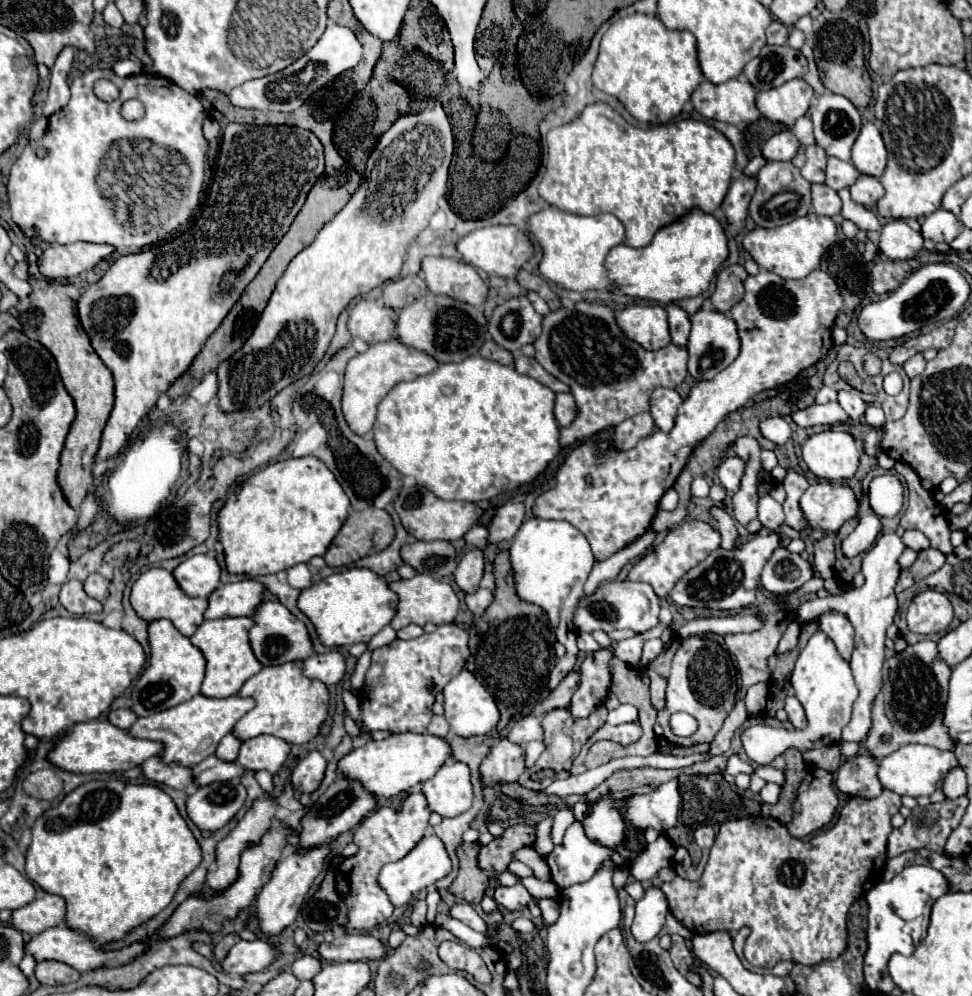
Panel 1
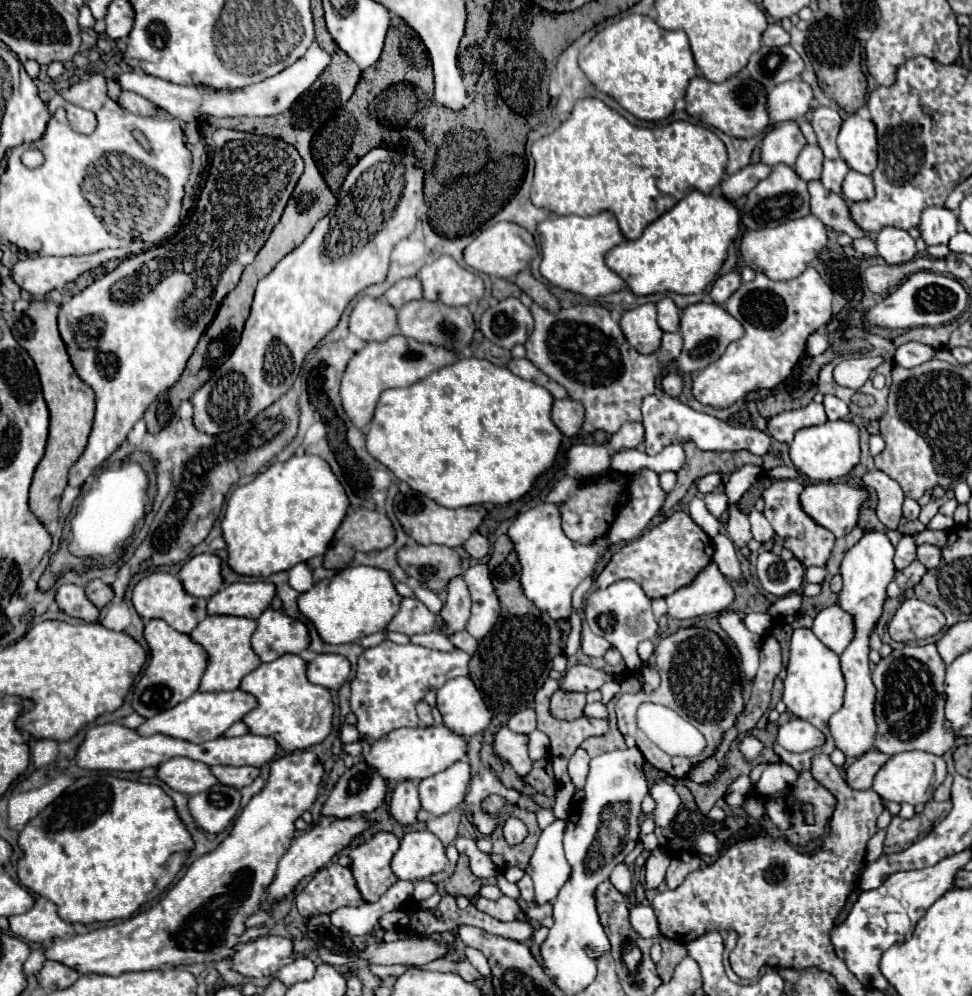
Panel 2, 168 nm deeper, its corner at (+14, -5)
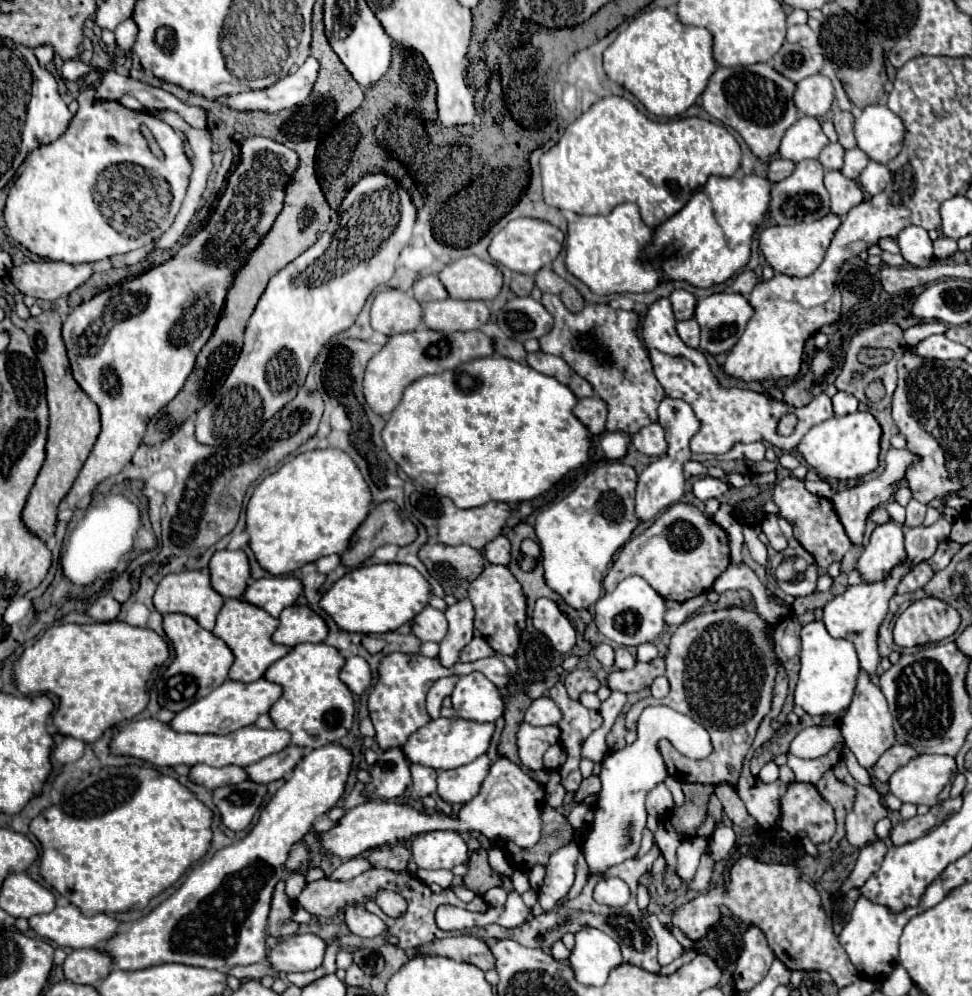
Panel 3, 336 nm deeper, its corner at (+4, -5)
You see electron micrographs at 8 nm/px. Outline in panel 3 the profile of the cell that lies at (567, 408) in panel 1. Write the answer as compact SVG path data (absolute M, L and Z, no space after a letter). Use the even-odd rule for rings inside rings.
M590 396L590 398L582 398L576 408L574 408L574 416L584 422L590 430L590 434L598 436L604 432L606 426L606 414L608 414L608 406L602 398L598 396Z

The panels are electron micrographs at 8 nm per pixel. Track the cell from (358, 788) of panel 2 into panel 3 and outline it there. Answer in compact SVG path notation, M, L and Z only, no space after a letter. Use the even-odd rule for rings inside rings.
M390 748L378 756L378 762L370 770L370 782L366 794L370 798L396 798L410 786L410 764L402 748Z

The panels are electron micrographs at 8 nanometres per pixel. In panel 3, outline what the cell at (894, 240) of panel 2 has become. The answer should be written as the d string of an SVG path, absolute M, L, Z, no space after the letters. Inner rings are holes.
M906 226L898 234L898 244L902 250L902 256L912 266L928 266L934 262L934 250L932 240L928 232L920 226Z

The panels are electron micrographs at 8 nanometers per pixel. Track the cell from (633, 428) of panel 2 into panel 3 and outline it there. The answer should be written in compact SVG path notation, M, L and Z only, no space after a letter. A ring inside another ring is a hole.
M650 424L646 428L642 428L638 434L632 436L632 444L636 446L638 452L646 454L646 456L664 456L668 450L666 438L664 438L664 428L660 424Z

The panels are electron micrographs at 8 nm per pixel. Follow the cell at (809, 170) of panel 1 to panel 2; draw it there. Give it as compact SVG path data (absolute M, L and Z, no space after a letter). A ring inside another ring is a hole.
M806 146L796 164L794 164L794 170L796 174L802 178L802 180L818 180L820 178L820 172L822 172L822 162L824 162L824 156L822 156L822 150L818 146Z

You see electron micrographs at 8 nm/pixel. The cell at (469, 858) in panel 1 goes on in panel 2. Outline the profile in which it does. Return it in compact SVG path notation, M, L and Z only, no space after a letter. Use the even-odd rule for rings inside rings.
M460 854L456 870L446 882L446 892L450 896L454 896L454 898L456 896L466 896L468 900L474 900L478 890L480 890L480 886L482 886L482 880L472 874L472 870L468 866L468 858L464 854Z

